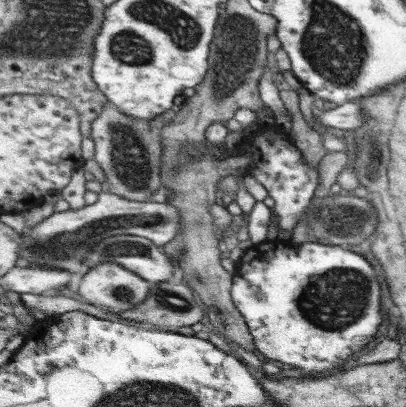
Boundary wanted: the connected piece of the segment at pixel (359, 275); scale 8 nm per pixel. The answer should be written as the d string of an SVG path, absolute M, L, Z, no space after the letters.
M278 238L278 239L276 239L276 240L274 240L274 241L269 241L269 242L265 242L265 243L264 243L264 244L260 244L260 245L257 245L257 247L256 247L256 248L255 248L255 249L252 249L252 248L248 248L248 249L247 249L247 252L246 252L246 253L245 253L245 254L244 254L244 255L243 255L243 257L242 257L242 258L241 258L241 259L240 259L240 262L239 262L239 263L238 263L238 265L240 265L240 271L237 271L237 272L236 272L236 273L235 273L235 282L234 282L234 285L233 285L233 299L234 299L234 302L235 302L235 303L236 303L236 305L237 305L237 307L238 307L238 308L240 308L240 311L242 311L242 313L244 313L244 315L246 315L246 317L247 317L247 320L248 320L248 323L250 323L250 325L249 325L249 326L250 326L250 327L252 327L252 333L253 333L253 334L254 334L254 335L255 335L255 340L256 340L256 341L257 341L257 346L258 346L258 351L260 351L260 352L261 352L261 353L262 353L262 354L263 354L263 355L268 355L268 357L270 357L270 359L276 359L276 361L284 361L284 363L290 363L290 365L294 365L294 367L296 367L296 369L298 369L298 370L301 370L301 371L302 371L302 372L303 372L303 373L310 373L310 374L311 374L311 373L319 373L319 375L320 375L320 374L321 374L321 373L324 373L324 371L332 371L332 369L336 369L336 371L338 371L338 367L342 367L342 365L344 365L344 363L346 363L346 362L347 362L347 363L348 363L348 365L349 365L349 366L344 366L344 367L345 367L345 368L346 368L346 369L347 369L347 368L349 368L349 367L350 367L350 366L352 366L352 365L354 365L354 364L353 364L353 359L354 359L354 355L356 355L356 353L358 353L358 351L360 351L360 349L362 349L362 347L366 347L366 345L368 345L368 343L370 343L370 344L372 344L372 343L377 343L377 342L378 342L378 341L379 341L379 340L380 340L380 339L381 339L381 338L376 338L376 337L378 337L378 333L377 333L377 331L380 331L380 325L382 325L382 323L384 323L384 317L382 317L382 285L380 285L380 279L378 279L378 273L376 273L376 269L374 269L374 265L372 265L372 263L370 263L370 261L368 261L368 259L366 259L366 257L362 257L362 255L358 255L358 253L354 253L354 251L346 251L346 249L342 249L342 247L330 247L330 245L320 245L320 243L306 243L306 245L299 245L299 246L295 246L295 245L288 245L288 243L290 243L290 242L289 242L289 241L286 241L286 240L284 240L284 239L279 239L279 238Z

